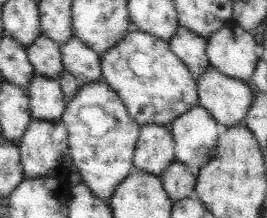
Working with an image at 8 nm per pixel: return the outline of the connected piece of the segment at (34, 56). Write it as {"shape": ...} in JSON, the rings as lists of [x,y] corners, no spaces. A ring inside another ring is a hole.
{"shape":[[[39,33],[36,40],[25,48],[25,52],[27,60],[33,67],[33,73],[57,81],[59,73],[63,70],[58,44],[54,44],[46,35]]]}

